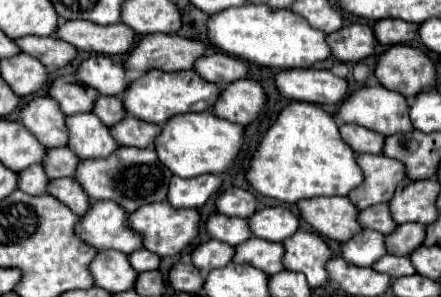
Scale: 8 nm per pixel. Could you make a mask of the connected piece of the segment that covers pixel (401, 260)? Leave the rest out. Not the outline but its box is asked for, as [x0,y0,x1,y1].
[372,255,416,279]

